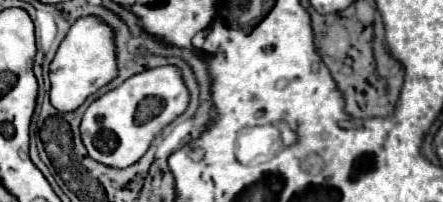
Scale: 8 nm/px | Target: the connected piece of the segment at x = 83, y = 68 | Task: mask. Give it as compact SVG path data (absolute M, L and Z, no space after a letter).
M81 16L63 38L51 62L51 104L61 112L75 110L87 100L89 94L95 94L99 88L109 84L117 74L119 66L113 28L105 24L99 16Z

